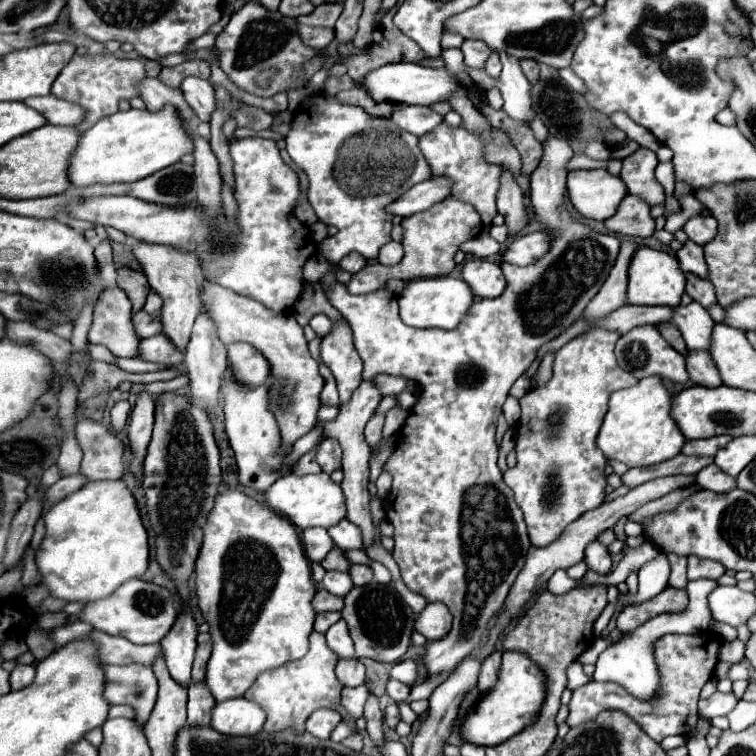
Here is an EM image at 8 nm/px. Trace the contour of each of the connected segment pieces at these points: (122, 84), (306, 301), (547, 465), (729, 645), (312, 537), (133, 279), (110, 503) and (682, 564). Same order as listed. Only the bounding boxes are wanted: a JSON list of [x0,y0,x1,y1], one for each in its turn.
[[52,55,146,131],[294,283,342,327],[504,329,638,547],[719,639,745,664],[302,529,334,563],[118,267,150,313],[36,481,148,601],[666,553,688,589]]

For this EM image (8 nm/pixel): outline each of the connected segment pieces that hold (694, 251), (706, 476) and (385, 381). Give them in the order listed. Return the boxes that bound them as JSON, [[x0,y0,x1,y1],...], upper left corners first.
[[676,241,708,279],[696,463,736,493],[372,375,406,397]]

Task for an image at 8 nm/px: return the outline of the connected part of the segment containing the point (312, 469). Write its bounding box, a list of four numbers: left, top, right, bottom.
[292,447,322,475]

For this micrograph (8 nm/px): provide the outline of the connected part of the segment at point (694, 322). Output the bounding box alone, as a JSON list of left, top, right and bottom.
[672,301,714,349]

